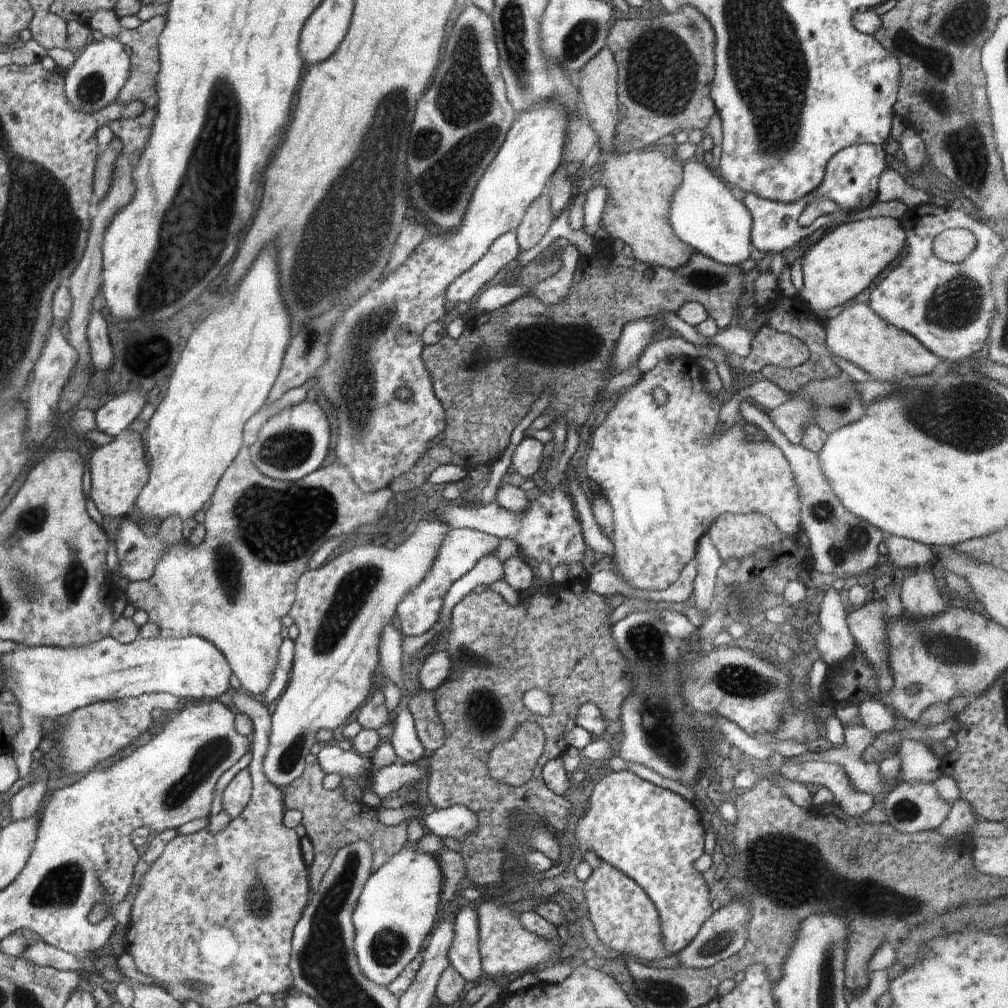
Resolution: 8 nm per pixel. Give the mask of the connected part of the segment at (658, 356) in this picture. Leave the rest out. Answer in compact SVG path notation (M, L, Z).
M673 334L672 337L665 339L653 339L652 343L648 344L646 350L642 352L636 362L640 374L646 374L652 368L656 368L659 362L664 358L672 358L672 356L684 356L684 358L696 358L698 356L698 346L686 342L678 334Z

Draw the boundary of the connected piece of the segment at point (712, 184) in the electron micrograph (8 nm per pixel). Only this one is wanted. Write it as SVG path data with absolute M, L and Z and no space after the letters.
M690 160L683 166L683 179L672 194L668 216L674 234L694 252L726 266L739 266L749 258L753 245L750 211L705 163Z

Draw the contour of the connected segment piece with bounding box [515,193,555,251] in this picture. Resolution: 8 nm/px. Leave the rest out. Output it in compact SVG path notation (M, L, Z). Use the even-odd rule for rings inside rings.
M542 194L529 205L524 218L515 230L520 250L529 250L538 245L554 219L549 194Z

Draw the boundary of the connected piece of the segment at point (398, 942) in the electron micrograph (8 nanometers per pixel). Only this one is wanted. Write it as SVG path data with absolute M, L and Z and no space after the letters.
M412 817L407 825L408 842L371 873L352 913L356 932L354 951L360 972L378 986L394 982L426 946L428 936L437 923L438 904L445 882L439 856L416 848L416 842L426 836L419 820Z

